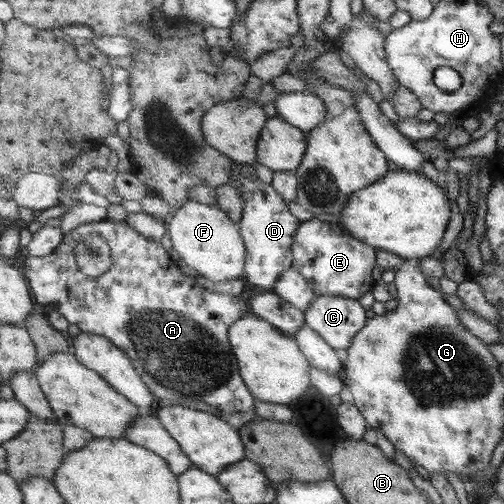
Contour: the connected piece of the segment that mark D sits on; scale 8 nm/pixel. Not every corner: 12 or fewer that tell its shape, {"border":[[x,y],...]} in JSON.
{"border":[[234,162],[243,193],[239,225],[246,280],[264,292],[293,266],[302,222],[272,183],[247,178]]}

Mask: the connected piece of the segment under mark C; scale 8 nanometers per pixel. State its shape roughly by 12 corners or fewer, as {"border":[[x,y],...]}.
{"border":[[317,296],[306,324],[341,354],[370,320],[359,300]]}

